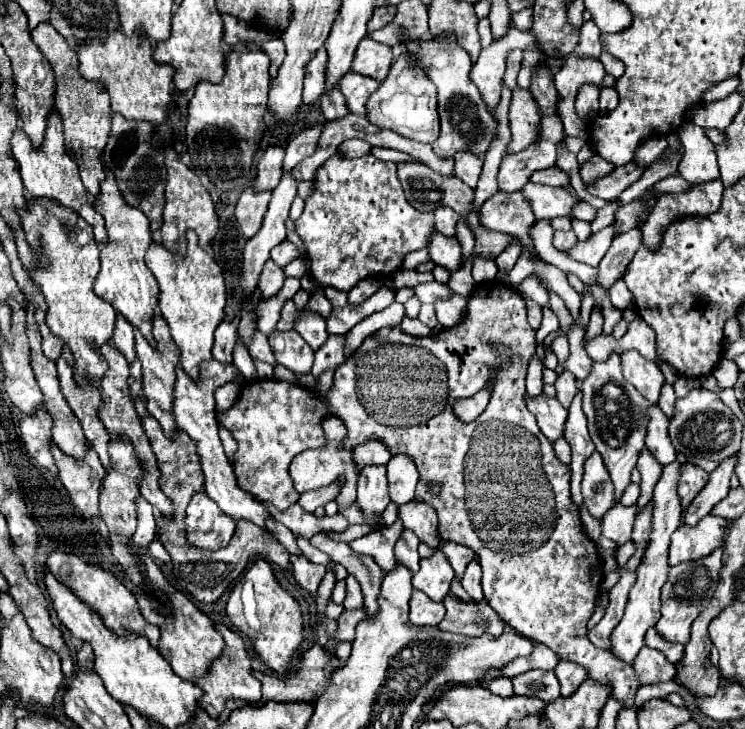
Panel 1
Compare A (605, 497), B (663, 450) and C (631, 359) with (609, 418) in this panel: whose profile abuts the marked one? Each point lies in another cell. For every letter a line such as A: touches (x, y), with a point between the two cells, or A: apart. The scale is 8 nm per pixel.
A: touches (608, 473)
B: touches (647, 424)
C: touches (632, 384)

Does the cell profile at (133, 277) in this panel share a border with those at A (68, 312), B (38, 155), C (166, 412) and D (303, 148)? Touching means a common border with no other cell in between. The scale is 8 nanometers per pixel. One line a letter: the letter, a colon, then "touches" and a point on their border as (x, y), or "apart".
A: touches (94, 282)
B: touches (103, 222)
C: touches (152, 334)
D: apart

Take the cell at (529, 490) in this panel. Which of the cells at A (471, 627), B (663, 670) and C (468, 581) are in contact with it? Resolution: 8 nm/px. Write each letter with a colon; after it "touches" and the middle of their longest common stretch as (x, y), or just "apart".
A: touches (496, 613)
B: touches (637, 674)
C: touches (481, 579)

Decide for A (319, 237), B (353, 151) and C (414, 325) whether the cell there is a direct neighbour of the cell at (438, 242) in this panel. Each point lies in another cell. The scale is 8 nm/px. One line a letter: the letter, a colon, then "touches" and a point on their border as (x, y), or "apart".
A: touches (427, 237)
B: apart
C: apart

